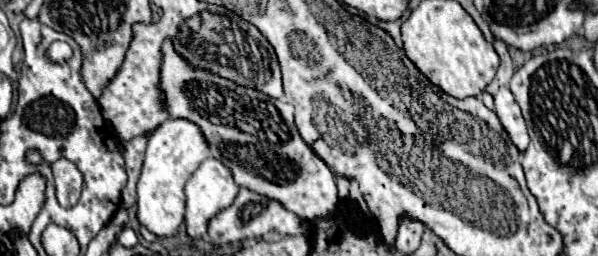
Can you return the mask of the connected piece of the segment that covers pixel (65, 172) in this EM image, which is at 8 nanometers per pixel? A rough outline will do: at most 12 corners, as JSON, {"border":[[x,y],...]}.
{"border":[[68,160],[52,164],[60,206],[78,202],[82,174]]}

